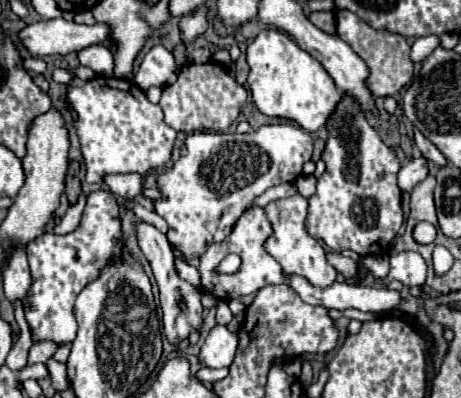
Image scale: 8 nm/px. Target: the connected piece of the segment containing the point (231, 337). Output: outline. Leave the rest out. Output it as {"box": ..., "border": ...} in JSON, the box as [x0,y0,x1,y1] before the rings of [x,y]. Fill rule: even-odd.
{"box":[200,325,238,367],"border":[[[214,325],[202,345],[200,363],[206,367],[228,367],[234,361],[238,347],[238,333],[230,331],[224,325]]]}

